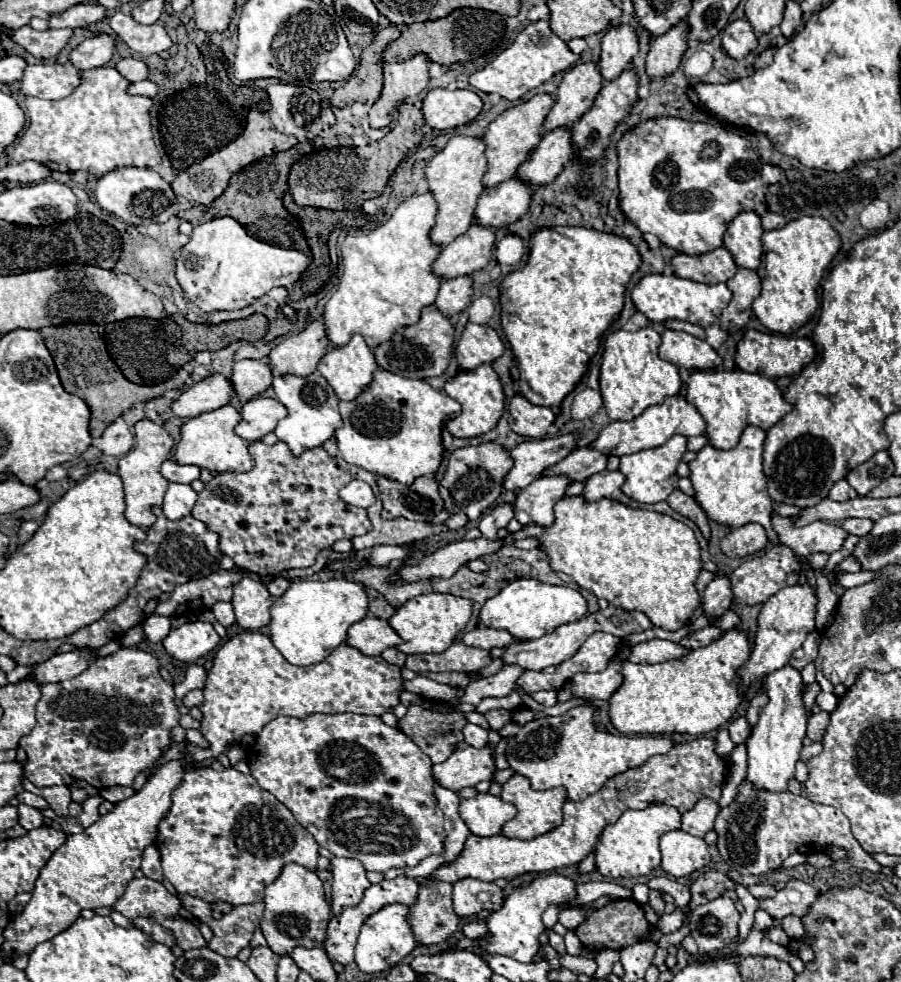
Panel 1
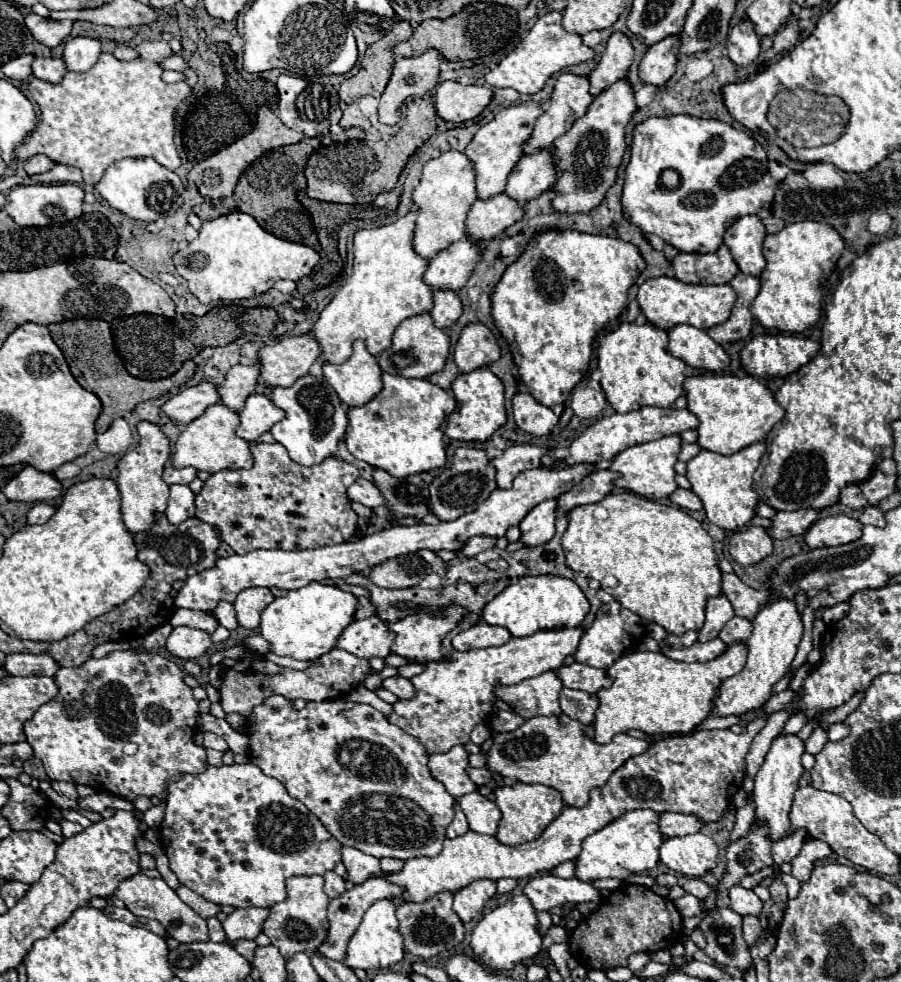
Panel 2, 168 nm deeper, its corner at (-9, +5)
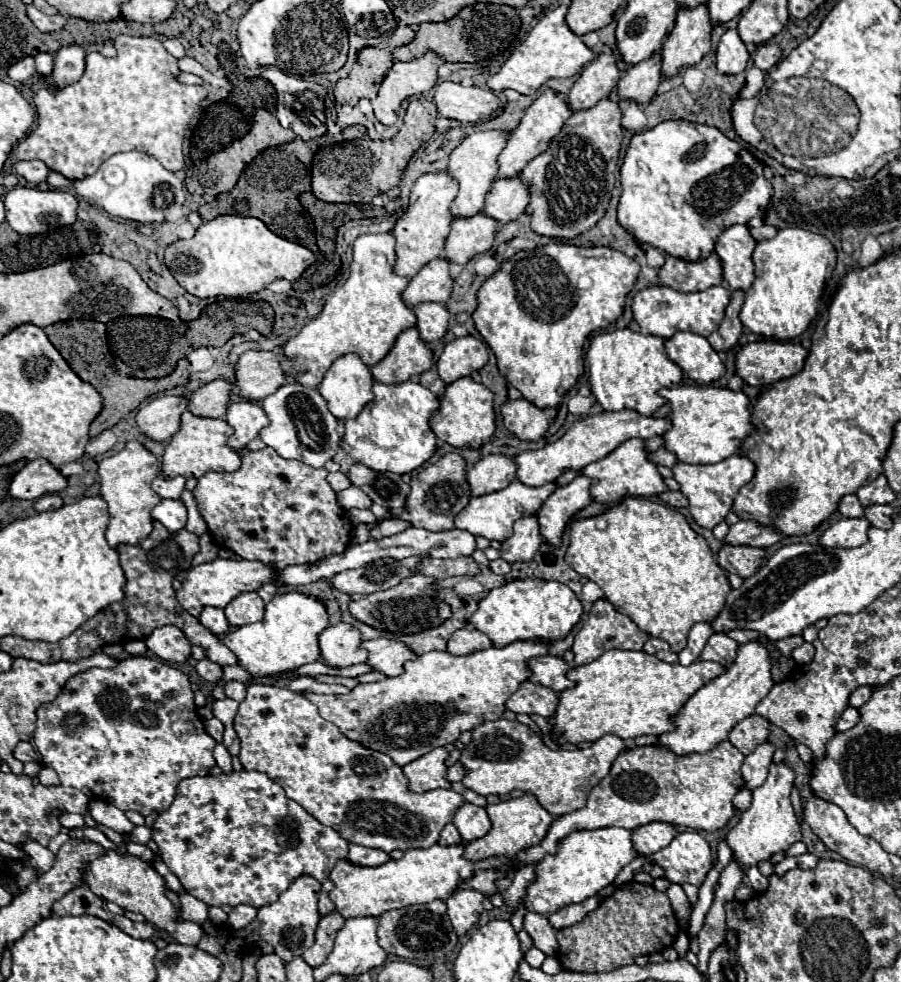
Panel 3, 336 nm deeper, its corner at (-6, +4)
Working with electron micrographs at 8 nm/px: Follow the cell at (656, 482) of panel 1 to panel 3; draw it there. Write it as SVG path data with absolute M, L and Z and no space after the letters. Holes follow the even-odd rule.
M629 439L621 443L615 451L611 451L607 457L589 463L581 469L581 475L593 479L591 485L591 497L597 503L617 503L625 497L655 497L663 491L667 491L667 485L663 483L663 477L657 471L657 465L647 459L649 451L643 447L643 439Z

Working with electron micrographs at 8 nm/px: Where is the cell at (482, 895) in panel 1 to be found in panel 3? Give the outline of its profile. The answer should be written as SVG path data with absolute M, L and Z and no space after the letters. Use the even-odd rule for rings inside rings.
M457 891L453 893L445 903L447 903L447 915L453 923L453 929L457 935L465 935L477 921L479 915L483 913L483 893L479 891Z

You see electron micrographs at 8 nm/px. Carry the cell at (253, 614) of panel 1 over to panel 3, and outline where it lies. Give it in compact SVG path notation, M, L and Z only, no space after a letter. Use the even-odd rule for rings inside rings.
M251 591L235 597L227 607L225 607L225 617L233 627L241 627L247 623L257 623L263 617L263 607L265 603L261 597Z

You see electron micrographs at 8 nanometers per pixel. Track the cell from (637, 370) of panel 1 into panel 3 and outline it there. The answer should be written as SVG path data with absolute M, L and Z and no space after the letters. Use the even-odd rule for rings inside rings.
M629 329L597 335L587 349L587 361L591 393L605 411L631 409L639 415L651 415L665 405L665 399L657 391L661 387L677 387L683 377L683 371L667 357L661 337L641 335Z

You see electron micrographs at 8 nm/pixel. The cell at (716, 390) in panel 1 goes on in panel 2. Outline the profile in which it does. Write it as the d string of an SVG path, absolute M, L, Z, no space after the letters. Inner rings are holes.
M698 374L684 380L688 408L700 420L698 444L704 450L718 454L734 454L754 442L766 438L766 434L784 418L784 408L776 402L774 392L756 376L732 376L732 374Z

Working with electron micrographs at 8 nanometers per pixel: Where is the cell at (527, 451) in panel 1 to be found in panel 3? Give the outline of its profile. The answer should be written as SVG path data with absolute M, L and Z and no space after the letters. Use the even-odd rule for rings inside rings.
M505 455L481 457L467 469L467 481L473 497L505 489L515 479L515 463Z

